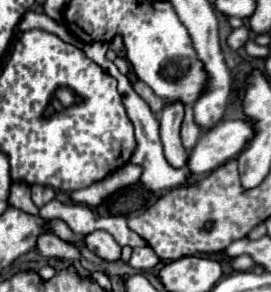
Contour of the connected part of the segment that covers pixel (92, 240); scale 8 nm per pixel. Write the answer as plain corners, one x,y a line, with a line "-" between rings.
96,230
92,234
86,236
86,246
102,260
106,262
120,262
120,254
122,254
122,248
116,244
116,240
108,234
108,232
102,232
102,230

